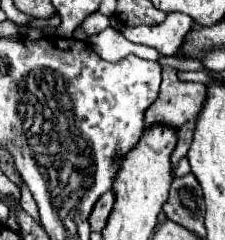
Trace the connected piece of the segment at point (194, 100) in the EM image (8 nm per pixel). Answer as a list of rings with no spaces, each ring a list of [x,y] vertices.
[[[164,68],[162,72],[162,86],[160,86],[160,96],[156,98],[156,102],[146,110],[144,122],[148,124],[156,124],[156,122],[164,122],[170,126],[176,126],[180,130],[180,138],[176,144],[176,150],[172,154],[172,166],[178,164],[180,158],[186,156],[192,138],[194,138],[194,130],[196,130],[196,122],[198,122],[198,114],[202,112],[202,106],[206,102],[206,86],[204,84],[196,84],[196,82],[182,82],[176,76],[174,68]]]

